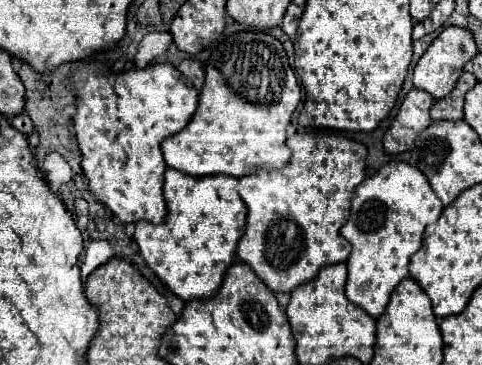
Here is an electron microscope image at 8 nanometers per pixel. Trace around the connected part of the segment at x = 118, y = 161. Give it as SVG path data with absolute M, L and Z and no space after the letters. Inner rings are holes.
M149 64L147 68L133 68L123 74L101 74L95 72L95 68L83 66L73 74L73 86L79 96L73 126L83 154L81 168L87 176L89 190L123 224L135 224L139 220L149 220L153 224L163 222L167 216L167 204L163 198L163 172L167 166L161 154L161 142L189 124L197 110L199 92L171 64Z

